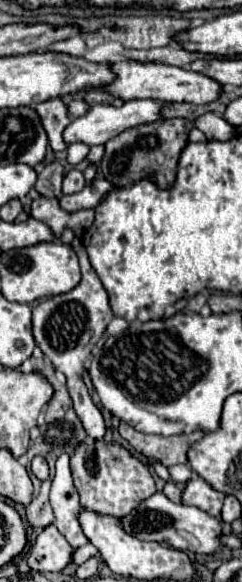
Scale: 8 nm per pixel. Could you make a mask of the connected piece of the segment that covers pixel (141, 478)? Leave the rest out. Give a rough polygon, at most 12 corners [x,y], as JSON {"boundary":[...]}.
{"boundary":[[120,443],[70,455],[84,511],[124,517],[156,493]]}

